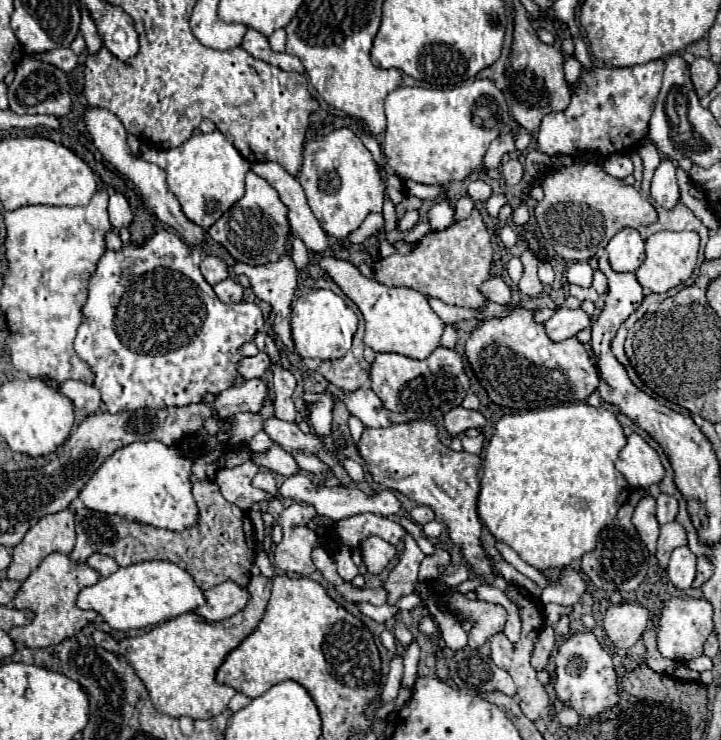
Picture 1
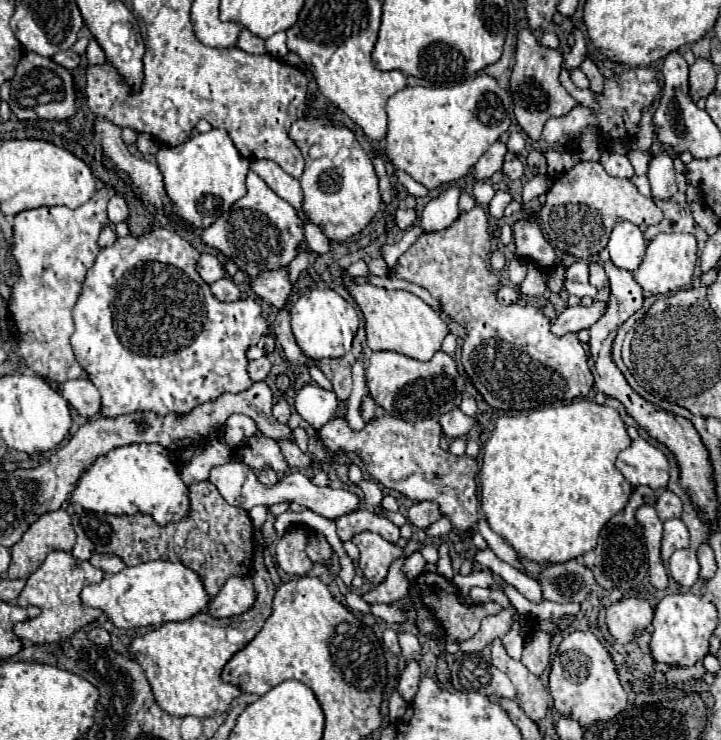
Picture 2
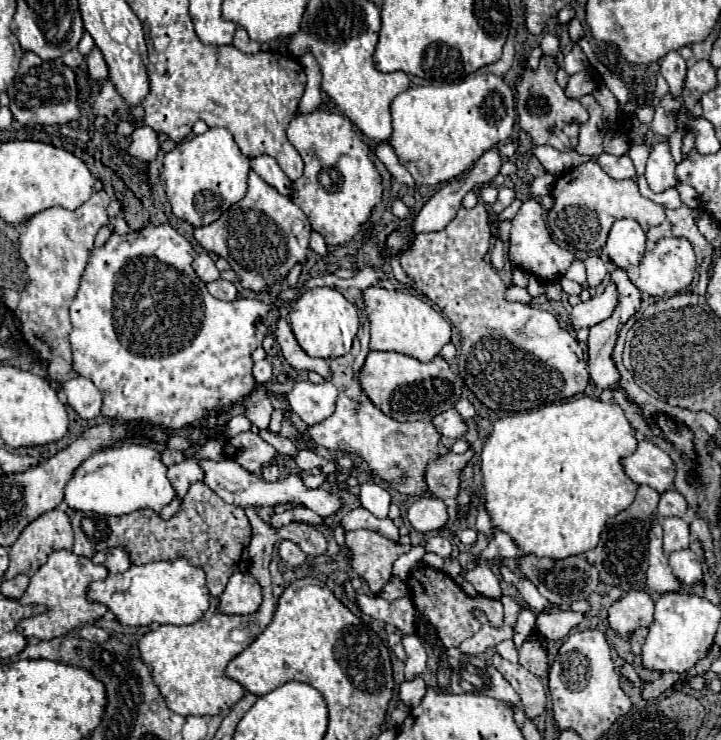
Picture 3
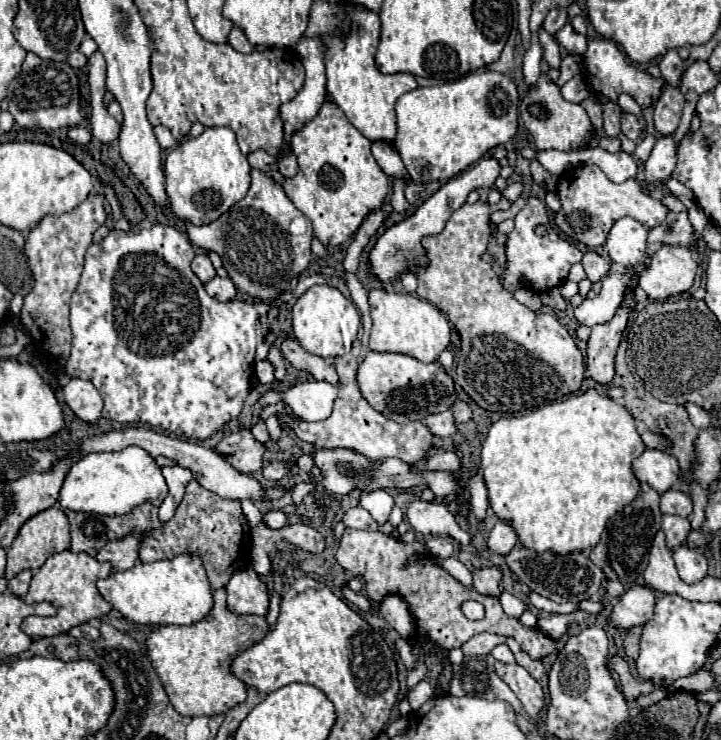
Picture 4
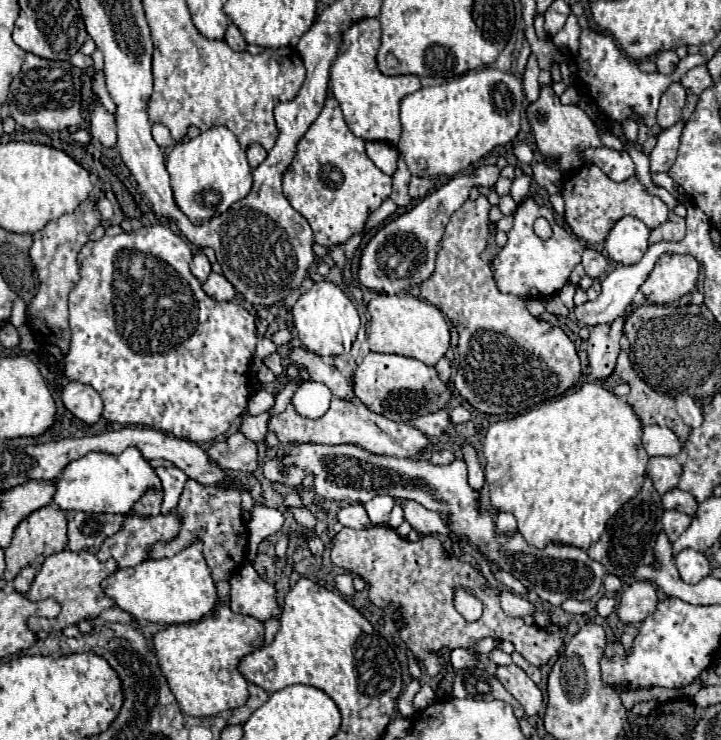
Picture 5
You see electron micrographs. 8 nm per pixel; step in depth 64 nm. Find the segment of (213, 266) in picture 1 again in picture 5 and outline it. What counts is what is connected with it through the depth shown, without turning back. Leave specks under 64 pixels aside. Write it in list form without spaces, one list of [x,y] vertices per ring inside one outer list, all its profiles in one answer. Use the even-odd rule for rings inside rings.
[[[196,254],[194,260],[192,260],[192,264],[190,264],[190,272],[192,272],[200,282],[204,282],[204,280],[208,278],[208,274],[212,272],[208,258],[206,258],[204,254]]]

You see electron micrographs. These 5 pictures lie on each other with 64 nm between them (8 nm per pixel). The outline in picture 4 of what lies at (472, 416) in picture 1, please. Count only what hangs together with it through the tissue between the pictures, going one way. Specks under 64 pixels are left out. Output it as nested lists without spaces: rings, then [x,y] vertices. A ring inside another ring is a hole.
[[[450,410],[440,412],[440,414],[430,414],[430,416],[426,416],[424,426],[428,426],[434,436],[452,436],[452,434],[456,432],[454,418],[452,418],[452,412],[450,412]]]

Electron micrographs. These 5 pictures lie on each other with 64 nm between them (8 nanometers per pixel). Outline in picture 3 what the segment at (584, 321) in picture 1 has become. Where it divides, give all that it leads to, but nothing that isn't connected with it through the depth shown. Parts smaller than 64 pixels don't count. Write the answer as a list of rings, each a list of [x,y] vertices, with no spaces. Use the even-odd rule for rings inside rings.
[[[610,280],[600,296],[590,298],[588,302],[580,302],[572,308],[570,324],[574,328],[592,328],[594,324],[610,318],[616,304],[618,304],[618,292],[614,280]]]

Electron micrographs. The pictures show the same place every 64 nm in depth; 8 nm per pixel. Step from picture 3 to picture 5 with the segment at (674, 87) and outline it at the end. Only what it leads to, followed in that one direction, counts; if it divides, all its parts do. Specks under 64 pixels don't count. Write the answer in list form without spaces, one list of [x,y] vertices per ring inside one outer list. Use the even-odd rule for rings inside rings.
[[[664,50],[664,52],[660,52],[658,58],[656,58],[658,72],[662,72],[662,74],[670,74],[670,72],[676,68],[676,64],[678,64],[678,56],[676,56],[676,52],[672,52],[672,50]]]

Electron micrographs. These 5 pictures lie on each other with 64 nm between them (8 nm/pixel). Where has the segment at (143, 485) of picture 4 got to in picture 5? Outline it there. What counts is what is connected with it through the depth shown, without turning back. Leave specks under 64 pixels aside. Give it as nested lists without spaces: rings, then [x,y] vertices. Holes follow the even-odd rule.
[[[126,448],[118,456],[104,452],[90,452],[64,466],[56,482],[56,492],[52,502],[64,512],[82,510],[98,514],[100,512],[126,514],[148,488],[160,488],[160,480],[154,474],[154,468],[142,458],[142,454],[136,448]]]

